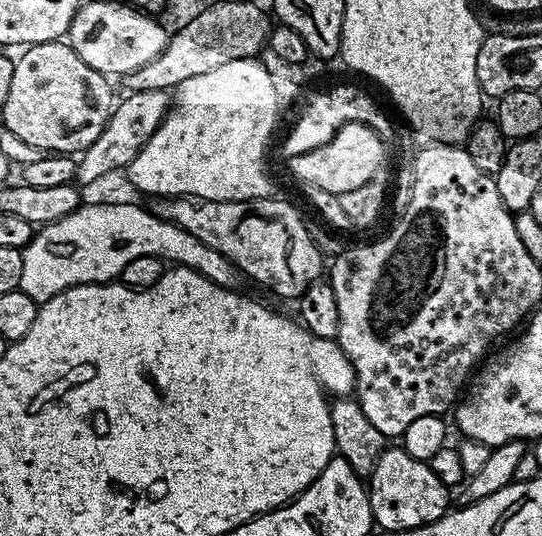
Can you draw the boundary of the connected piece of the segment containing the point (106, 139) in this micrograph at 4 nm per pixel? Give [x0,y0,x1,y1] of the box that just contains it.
[76,90,172,188]

